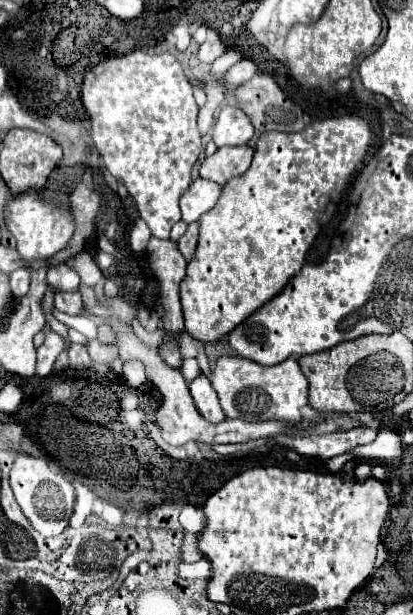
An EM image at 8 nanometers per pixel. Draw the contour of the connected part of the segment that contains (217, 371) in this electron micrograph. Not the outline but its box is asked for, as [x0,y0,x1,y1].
[208,355,308,423]

